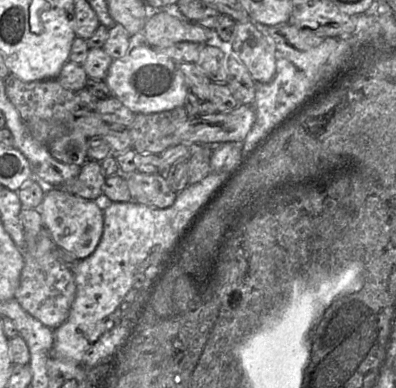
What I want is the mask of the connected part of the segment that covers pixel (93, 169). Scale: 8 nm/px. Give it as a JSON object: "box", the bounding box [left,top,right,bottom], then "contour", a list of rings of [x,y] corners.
{"box":[46,160,105,200],"contour":[[[87,160],[80,169],[77,177],[66,181],[61,186],[46,186],[61,188],[73,195],[95,200],[103,194],[105,175],[101,164],[96,160]]]}

